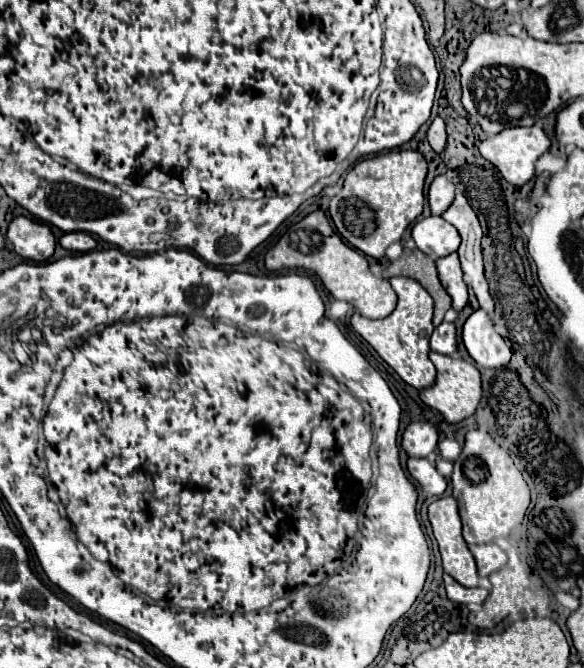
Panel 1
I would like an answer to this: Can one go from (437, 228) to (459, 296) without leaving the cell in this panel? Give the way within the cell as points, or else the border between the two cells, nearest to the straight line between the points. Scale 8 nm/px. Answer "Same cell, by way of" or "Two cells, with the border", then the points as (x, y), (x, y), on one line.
Two cells, with the border (435, 258), (443, 258), (444, 256), (449, 256), (450, 254), (457, 252)

